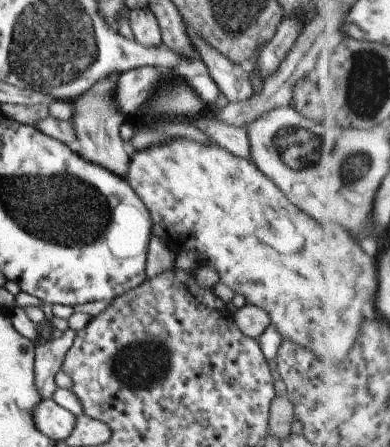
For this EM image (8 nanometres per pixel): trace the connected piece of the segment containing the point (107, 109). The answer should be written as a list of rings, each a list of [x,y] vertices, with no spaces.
[[[105,78],[99,80],[95,86],[91,86],[91,90],[87,90],[85,94],[79,96],[74,103],[73,124],[77,132],[77,140],[79,147],[77,151],[79,156],[91,164],[99,164],[103,168],[107,168],[113,174],[119,174],[121,178],[127,178],[127,168],[129,168],[129,154],[125,152],[123,139],[119,136],[119,126],[126,119],[125,115],[119,110],[115,110],[115,104],[111,102],[111,94],[115,92],[113,88],[113,80]]]

